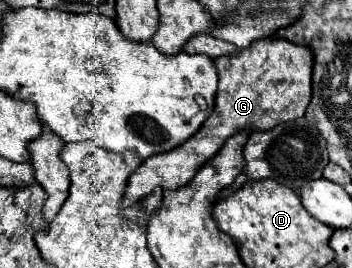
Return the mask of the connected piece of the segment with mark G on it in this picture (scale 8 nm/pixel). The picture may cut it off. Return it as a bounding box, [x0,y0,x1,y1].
[121,38,313,210]

